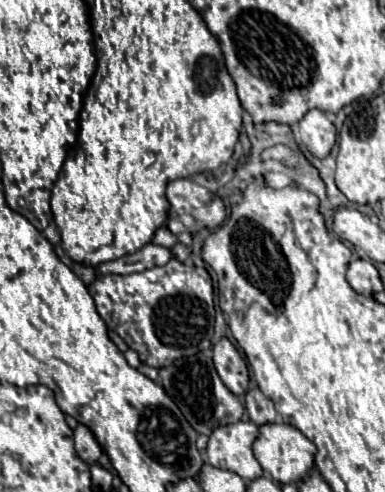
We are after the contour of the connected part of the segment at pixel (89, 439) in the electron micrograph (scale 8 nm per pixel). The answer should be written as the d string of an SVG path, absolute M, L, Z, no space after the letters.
M78 425L78 427L74 429L74 449L76 449L78 457L80 457L84 463L88 463L88 465L96 463L96 461L100 459L100 455L102 455L100 445L96 443L94 435L90 433L90 429L84 427L84 425Z

